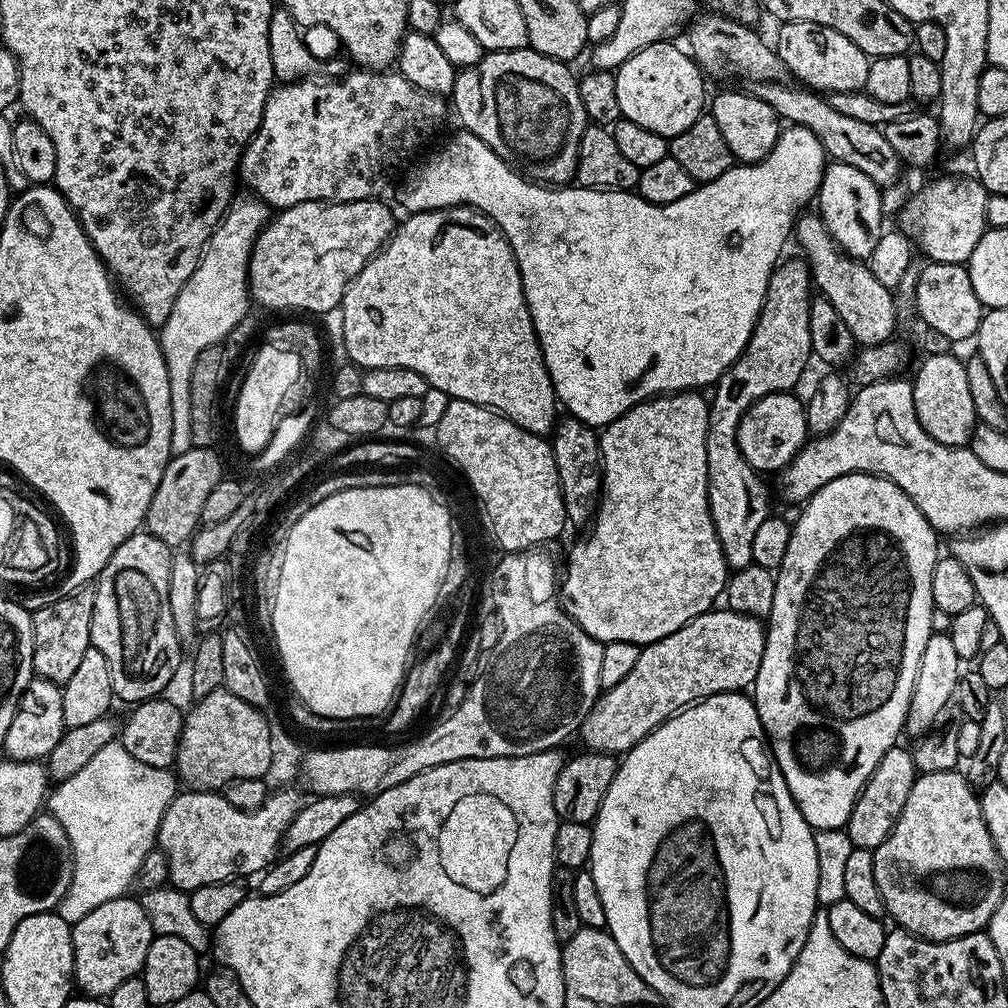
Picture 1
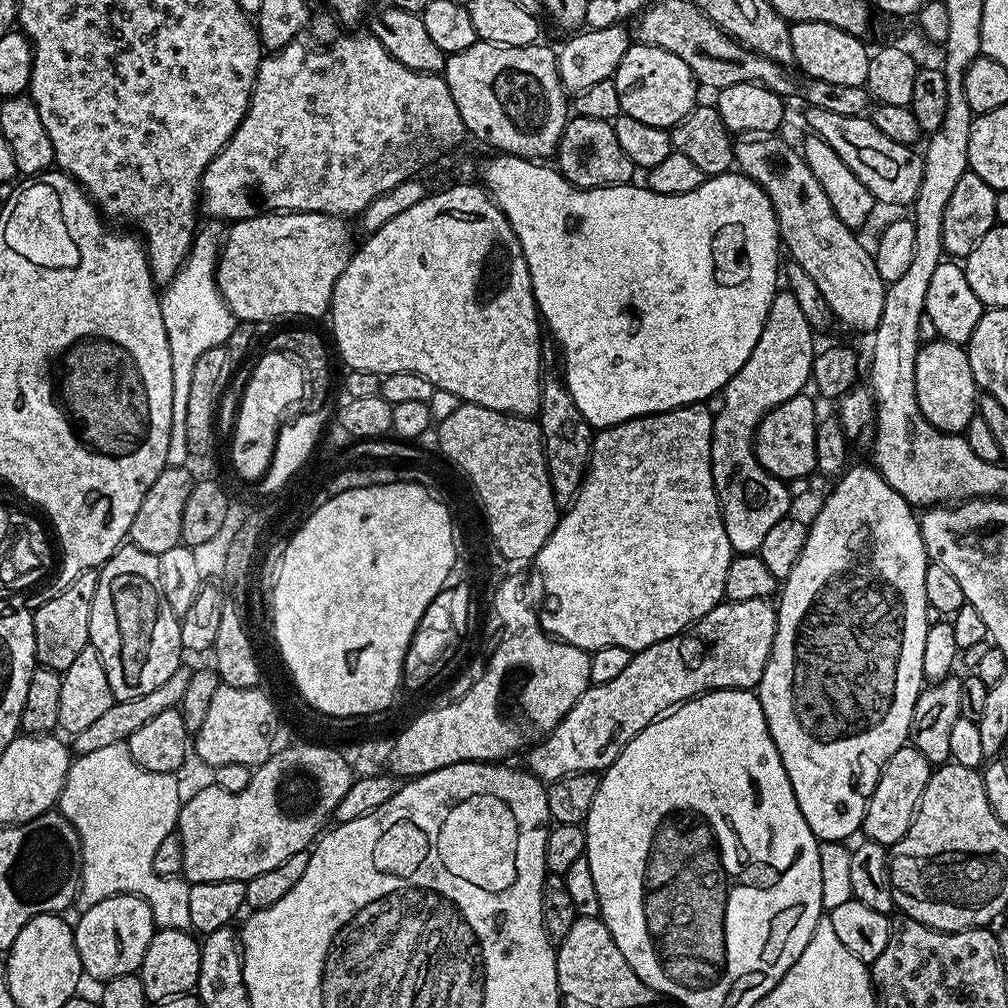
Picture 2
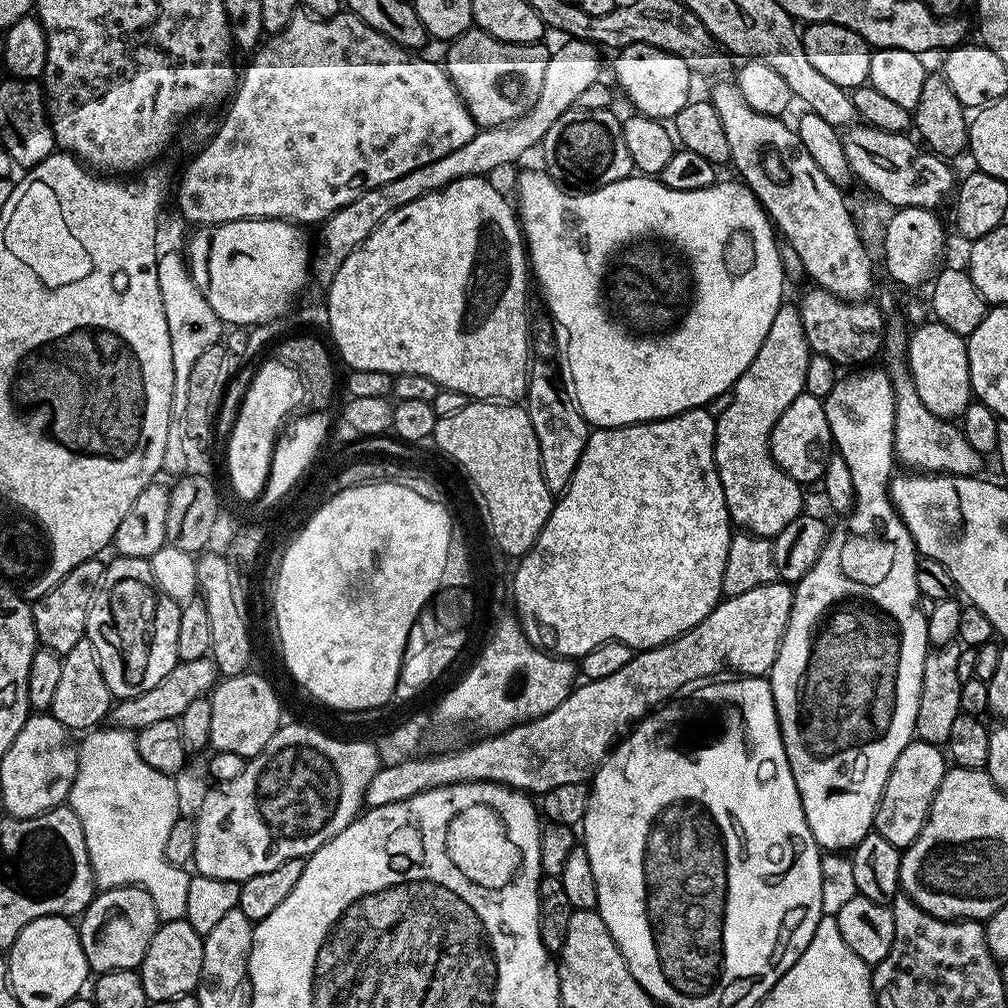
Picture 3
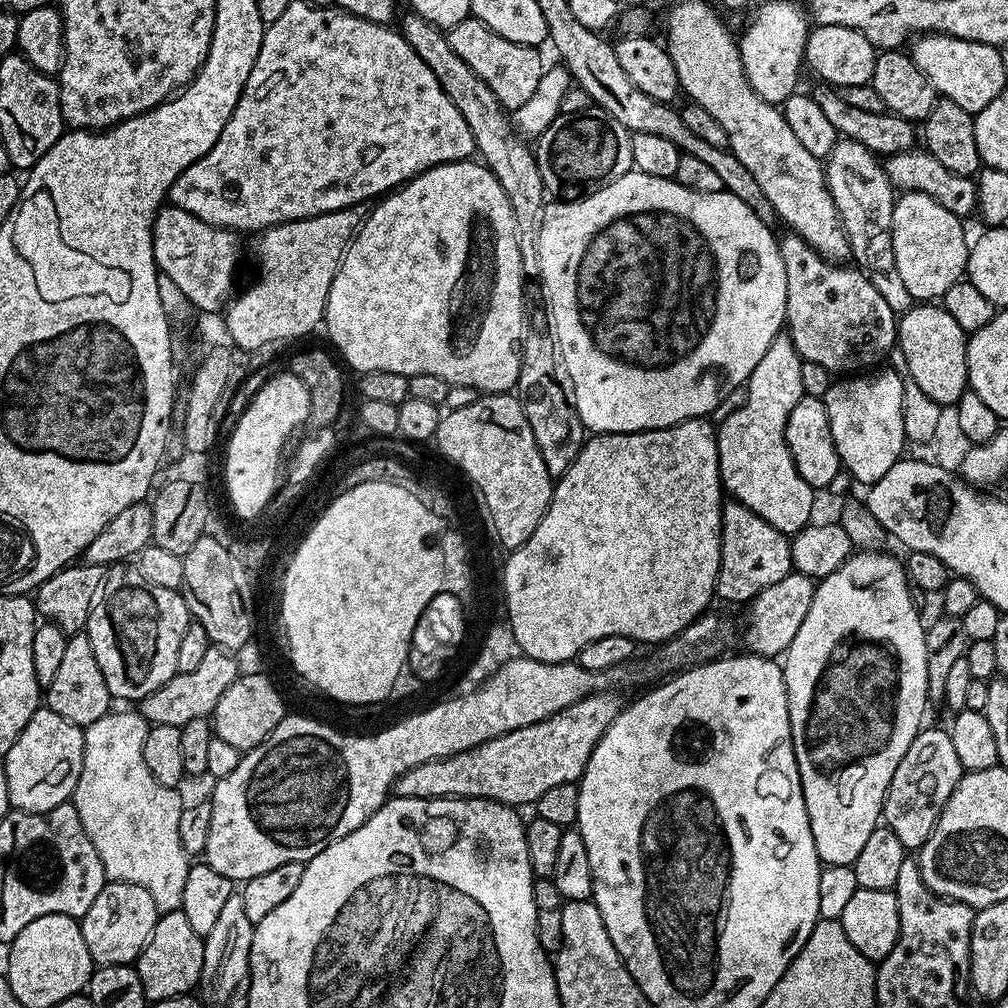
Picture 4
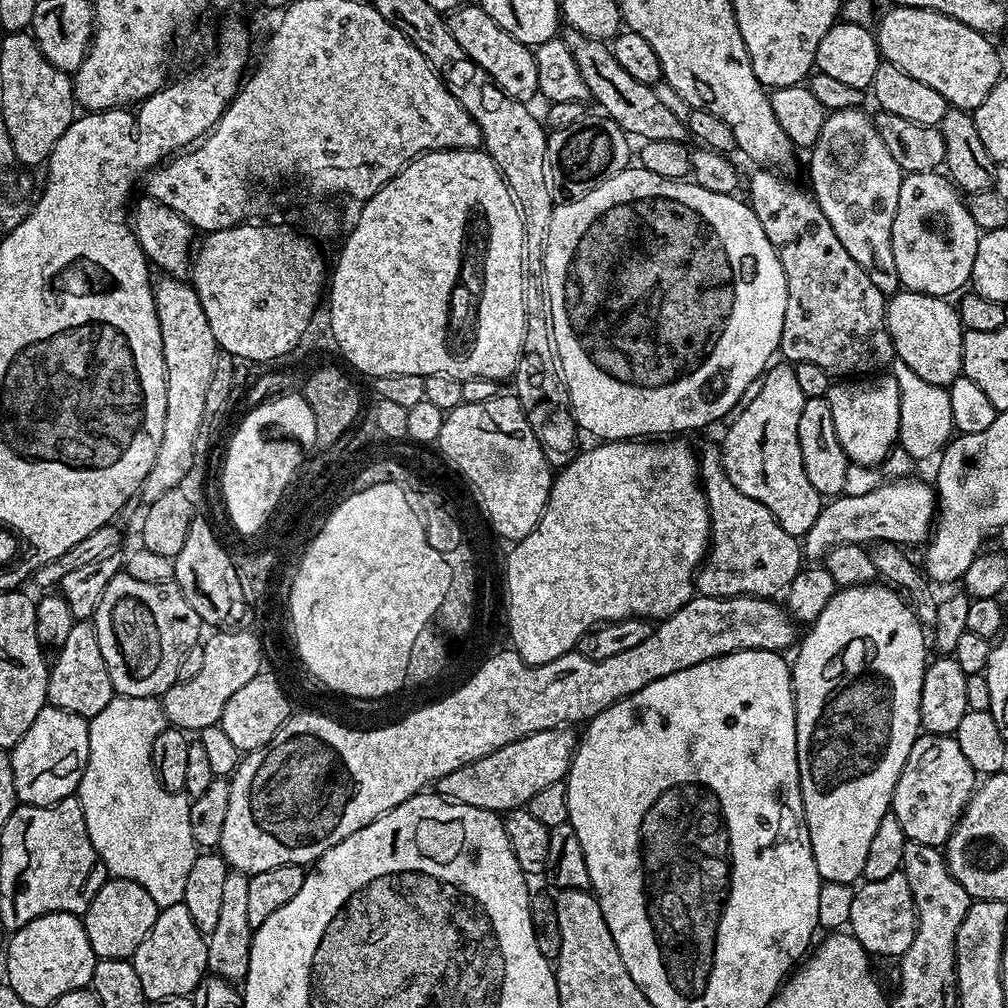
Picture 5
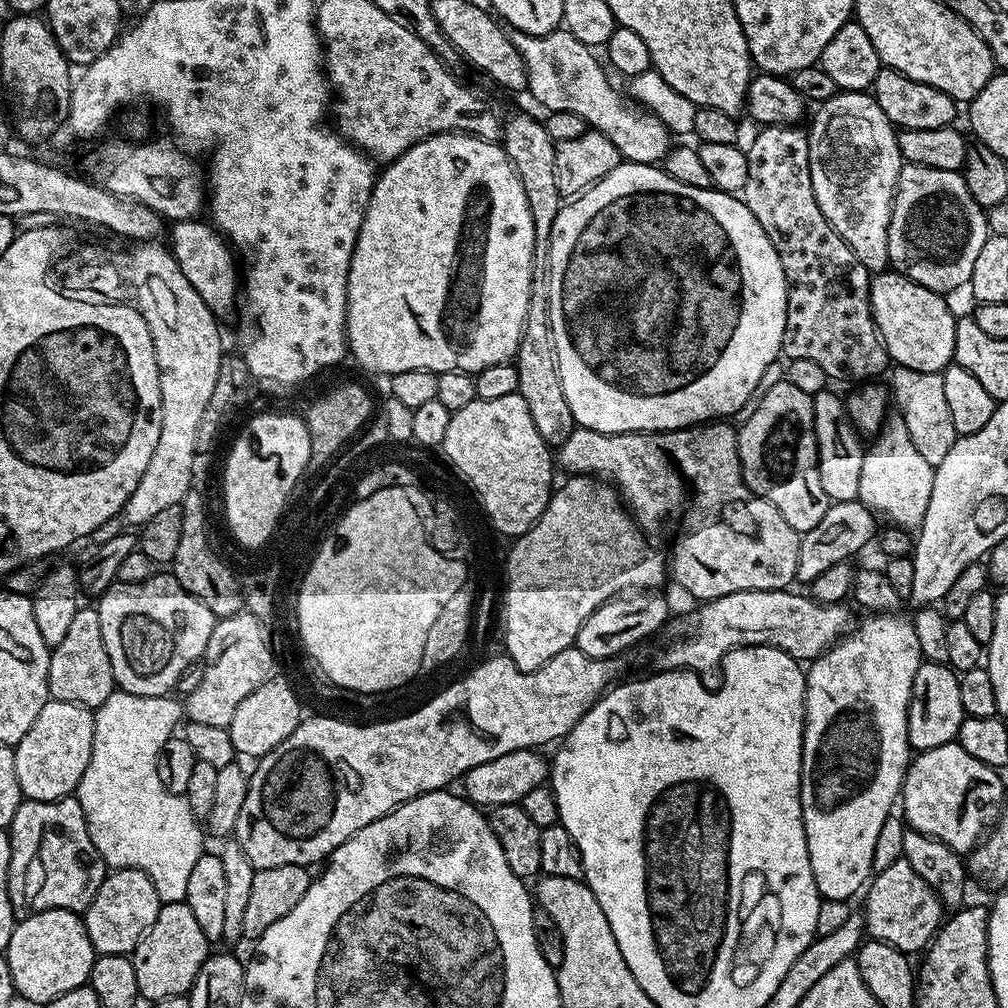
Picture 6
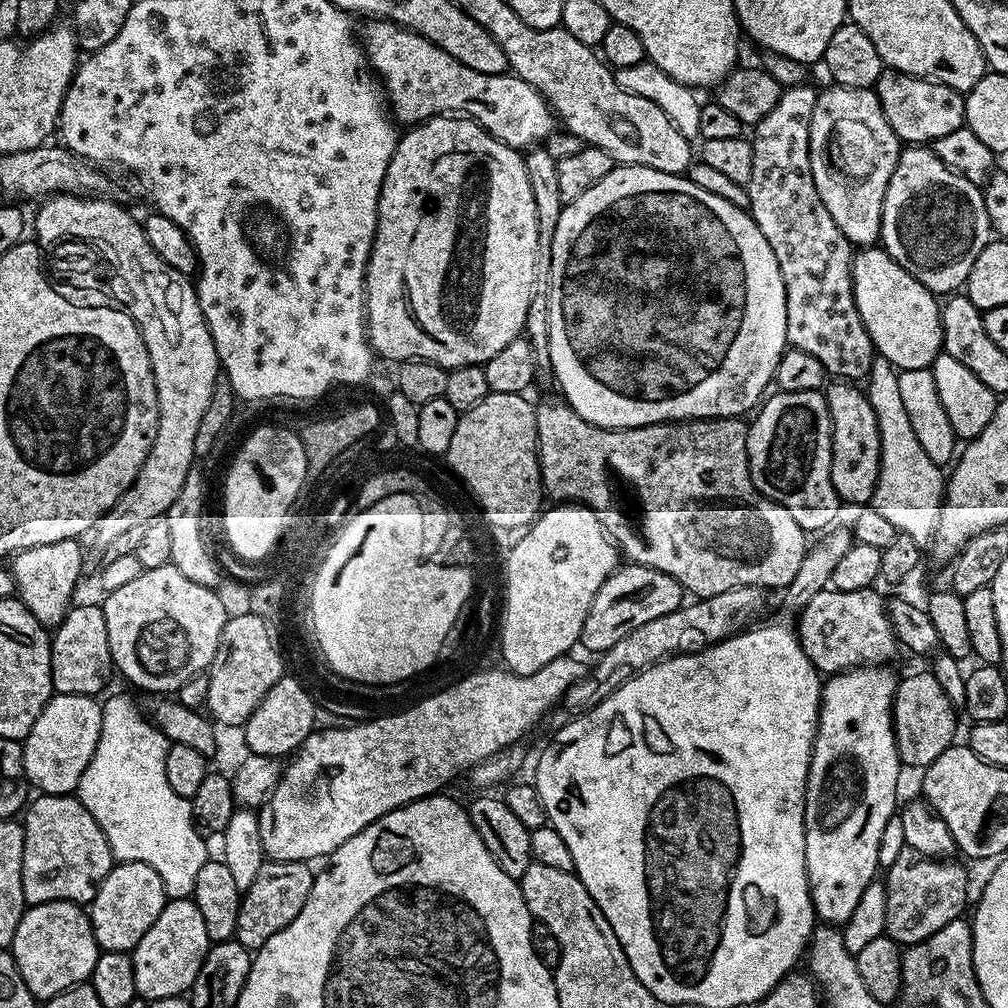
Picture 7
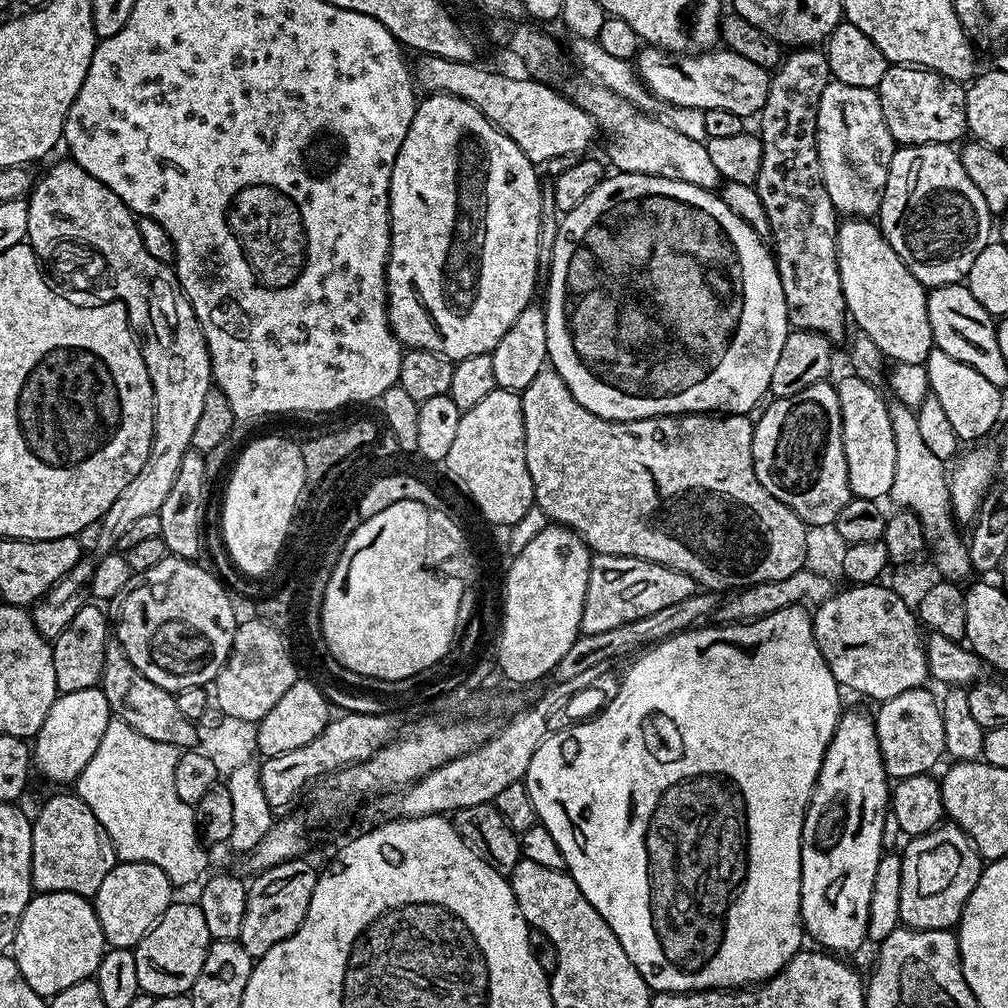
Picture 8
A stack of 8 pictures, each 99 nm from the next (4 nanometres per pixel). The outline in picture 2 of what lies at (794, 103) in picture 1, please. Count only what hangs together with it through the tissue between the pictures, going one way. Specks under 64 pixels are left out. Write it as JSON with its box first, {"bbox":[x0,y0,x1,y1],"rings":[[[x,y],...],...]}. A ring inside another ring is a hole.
{"bbox":[812,108,924,205],"rings":[[[812,108],[812,128],[815,135],[820,136],[834,150],[838,157],[858,176],[875,196],[884,204],[911,205],[922,186],[924,161],[919,151],[913,150],[902,142],[894,142],[894,138],[886,138],[882,130],[873,124],[871,119],[863,115],[847,117],[843,114],[830,114],[830,110]]]}

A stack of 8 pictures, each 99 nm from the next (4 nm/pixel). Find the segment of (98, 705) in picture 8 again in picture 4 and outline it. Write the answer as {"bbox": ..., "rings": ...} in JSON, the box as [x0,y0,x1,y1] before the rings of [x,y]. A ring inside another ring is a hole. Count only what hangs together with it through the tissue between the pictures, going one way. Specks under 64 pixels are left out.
{"bbox":[2,706,84,812],"rings":[[[46,706],[37,708],[14,746],[2,757],[9,805],[17,812],[54,810],[54,806],[65,803],[75,793],[83,761],[84,728]]]}

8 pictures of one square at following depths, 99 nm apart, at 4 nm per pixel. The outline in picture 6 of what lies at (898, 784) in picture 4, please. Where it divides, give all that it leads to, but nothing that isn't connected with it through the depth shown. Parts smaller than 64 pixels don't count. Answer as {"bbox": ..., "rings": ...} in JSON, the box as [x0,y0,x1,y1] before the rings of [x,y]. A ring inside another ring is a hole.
{"bbox":[902,742,1005,853],"rings":[[[959,742],[917,751],[904,776],[902,819],[911,831],[940,840],[955,852],[971,853],[1005,807],[1004,780],[1000,776],[997,769],[966,754]]]}

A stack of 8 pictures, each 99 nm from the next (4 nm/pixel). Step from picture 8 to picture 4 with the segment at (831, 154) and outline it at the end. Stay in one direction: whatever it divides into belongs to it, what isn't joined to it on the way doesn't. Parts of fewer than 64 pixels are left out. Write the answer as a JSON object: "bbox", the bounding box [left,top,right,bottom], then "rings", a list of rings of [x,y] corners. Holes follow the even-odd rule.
{"bbox":[823,138,914,312],"rings":[[[840,138],[837,139],[834,150],[830,150],[826,157],[823,169],[830,196],[834,198],[834,206],[848,235],[851,259],[855,267],[864,273],[870,286],[874,286],[874,290],[882,294],[892,312],[909,312],[914,306],[914,301],[910,290],[906,290],[902,277],[898,275],[898,262],[894,262],[892,219],[897,197],[888,181],[888,175],[884,173],[883,163],[876,153],[862,146],[862,142]]]}

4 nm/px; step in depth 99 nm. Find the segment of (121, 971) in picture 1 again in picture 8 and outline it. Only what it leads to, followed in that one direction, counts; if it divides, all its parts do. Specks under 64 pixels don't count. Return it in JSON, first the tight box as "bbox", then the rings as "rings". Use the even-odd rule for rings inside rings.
{"bbox":[94,860,174,949],"rings":[[[125,860],[118,862],[106,874],[94,898],[96,917],[102,926],[104,942],[108,948],[135,949],[142,937],[162,918],[168,905],[173,903],[174,886],[158,866],[150,862]]]}

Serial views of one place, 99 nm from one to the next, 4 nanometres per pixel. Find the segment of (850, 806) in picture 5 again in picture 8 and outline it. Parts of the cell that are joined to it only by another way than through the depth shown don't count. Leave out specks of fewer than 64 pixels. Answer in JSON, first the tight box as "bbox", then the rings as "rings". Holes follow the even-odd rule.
{"bbox":[800,711,890,954],"rings":[[[845,711],[832,735],[824,755],[812,801],[804,816],[800,839],[800,923],[809,937],[817,940],[821,949],[832,954],[852,952],[868,940],[867,922],[870,918],[870,896],[875,871],[882,855],[882,822],[890,808],[890,777],[884,771],[875,736],[873,717],[855,716]]]}

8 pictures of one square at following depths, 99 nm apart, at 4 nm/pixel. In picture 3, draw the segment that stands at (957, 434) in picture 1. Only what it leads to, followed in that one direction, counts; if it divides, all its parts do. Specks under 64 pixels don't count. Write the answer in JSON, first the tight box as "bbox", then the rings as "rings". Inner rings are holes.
{"bbox":[908,322,973,420],"rings":[[[929,322],[919,325],[908,337],[908,369],[914,378],[914,390],[930,414],[943,420],[963,417],[968,405],[973,403],[968,345],[965,337],[954,334],[945,324]]]}

